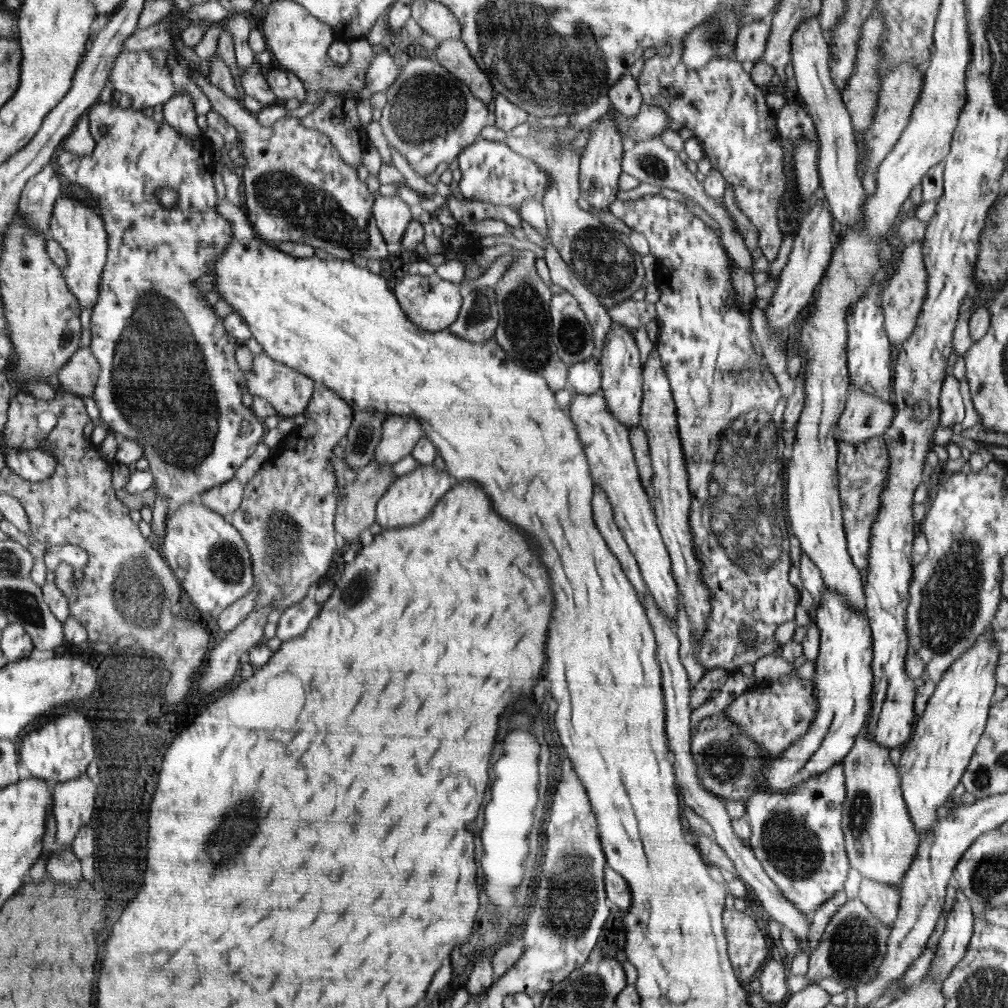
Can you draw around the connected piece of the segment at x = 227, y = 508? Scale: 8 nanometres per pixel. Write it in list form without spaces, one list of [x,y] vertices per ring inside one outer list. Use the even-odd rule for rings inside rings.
[[[234,478],[229,480],[228,483],[203,492],[200,496],[200,502],[210,510],[230,518],[240,506],[242,497],[243,484],[240,484],[240,481]]]

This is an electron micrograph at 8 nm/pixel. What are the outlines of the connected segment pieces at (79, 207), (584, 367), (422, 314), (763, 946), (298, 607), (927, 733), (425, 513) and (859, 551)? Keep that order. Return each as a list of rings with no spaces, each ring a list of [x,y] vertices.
[[[60,194],[50,217],[49,234],[65,251],[67,263],[61,269],[68,287],[86,310],[92,309],[99,295],[100,279],[108,252],[108,233],[98,210],[84,206],[70,195]]]
[[[588,358],[582,362],[571,364],[569,367],[568,384],[574,394],[585,395],[599,394],[601,390],[601,368],[599,362],[594,358]]]
[[[436,273],[428,276],[408,274],[398,281],[394,292],[409,320],[414,321],[419,329],[426,329],[428,332],[448,329],[452,323],[456,322],[463,305],[458,283],[446,280]]]
[[[734,906],[725,907],[725,929],[729,937],[729,959],[733,960],[742,984],[748,984],[767,962],[768,940],[756,926],[756,918]]]
[[[306,597],[290,608],[286,608],[284,612],[275,617],[278,623],[276,636],[285,641],[304,634],[304,631],[310,626],[310,622],[320,614],[322,605],[322,603],[316,603],[315,600]]]
[[[995,628],[980,636],[972,648],[963,652],[948,667],[928,700],[925,711],[917,717],[912,736],[902,746],[897,769],[908,814],[920,838],[932,831],[938,817],[936,810],[944,806],[948,796],[960,784],[984,732],[998,686],[995,668],[1002,654],[995,646]]]
[[[420,465],[412,472],[397,477],[392,486],[381,496],[377,504],[377,522],[382,529],[390,527],[408,527],[421,523],[432,514],[438,502],[451,490],[450,474],[440,471],[434,465]]]
[[[879,438],[866,439],[858,444],[837,441],[837,469],[839,497],[843,512],[843,527],[847,538],[847,550],[852,564],[860,571],[868,569],[872,525],[881,507],[880,495],[885,491],[890,468],[886,441]]]

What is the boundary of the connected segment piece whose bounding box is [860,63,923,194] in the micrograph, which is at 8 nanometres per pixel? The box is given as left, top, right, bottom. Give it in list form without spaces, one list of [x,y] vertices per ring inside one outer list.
[[[900,63],[898,68],[894,68],[894,72],[888,73],[881,80],[880,92],[878,92],[878,103],[874,109],[873,123],[869,126],[868,131],[862,133],[863,142],[866,149],[866,167],[864,167],[864,175],[862,176],[862,186],[867,194],[874,194],[877,187],[877,180],[874,177],[879,164],[891,152],[891,149],[900,139],[904,129],[908,124],[914,105],[920,97],[922,91],[923,76],[918,68],[914,68],[912,63]]]

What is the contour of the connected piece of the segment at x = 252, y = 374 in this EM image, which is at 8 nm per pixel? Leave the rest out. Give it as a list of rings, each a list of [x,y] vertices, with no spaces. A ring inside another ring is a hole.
[[[264,353],[254,356],[253,365],[247,372],[246,380],[249,380],[250,394],[260,396],[270,402],[280,419],[290,418],[306,411],[316,392],[312,377],[308,377],[305,373],[298,372],[297,369],[290,368],[289,365],[282,364],[281,361],[274,360]]]

